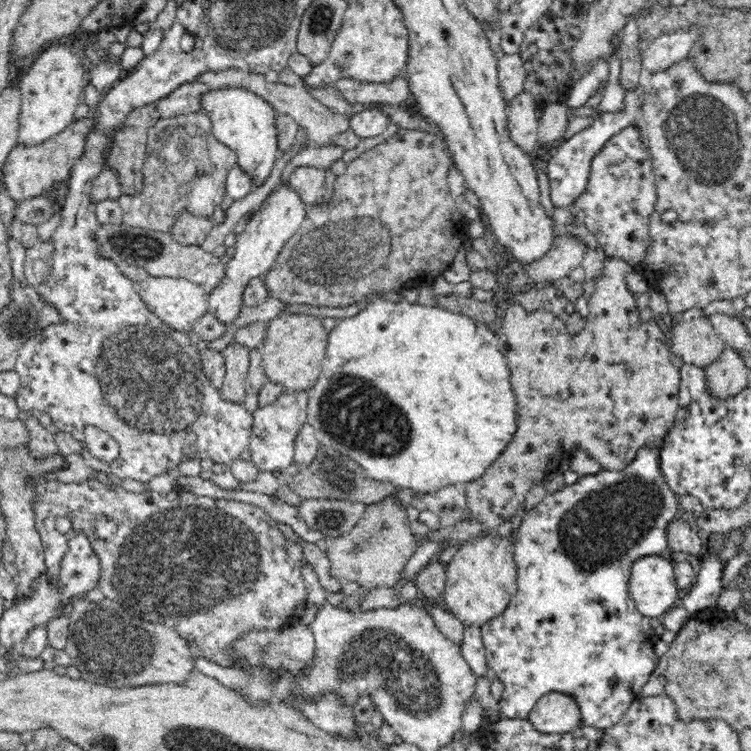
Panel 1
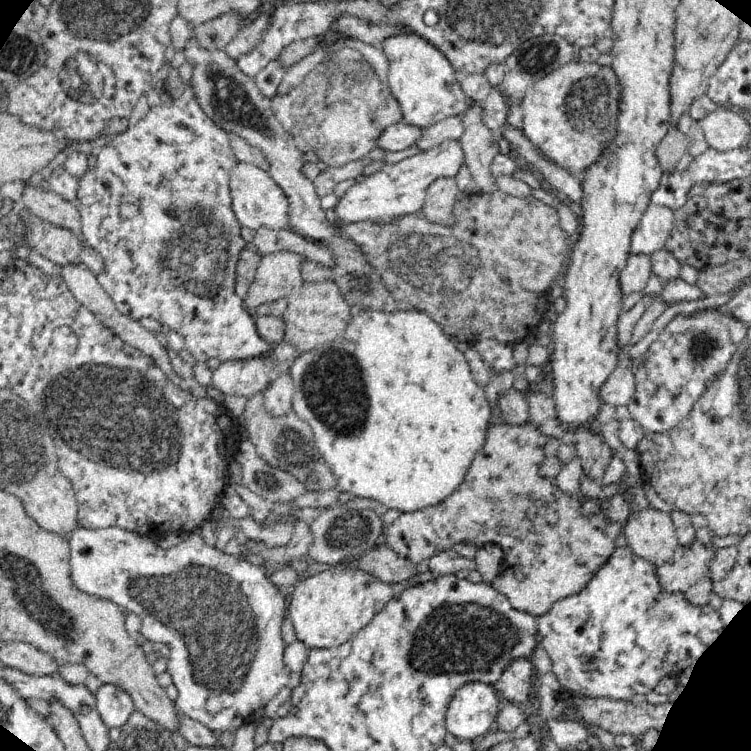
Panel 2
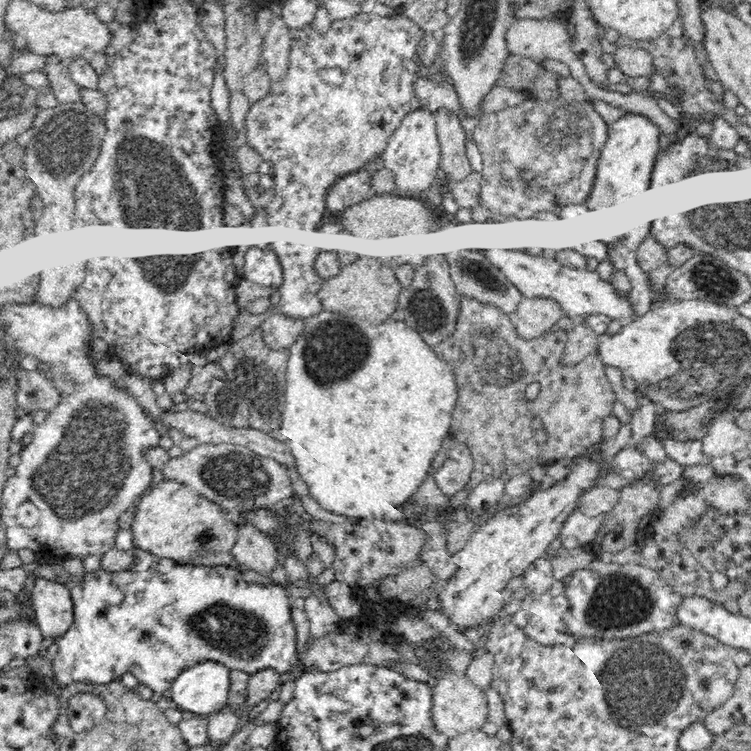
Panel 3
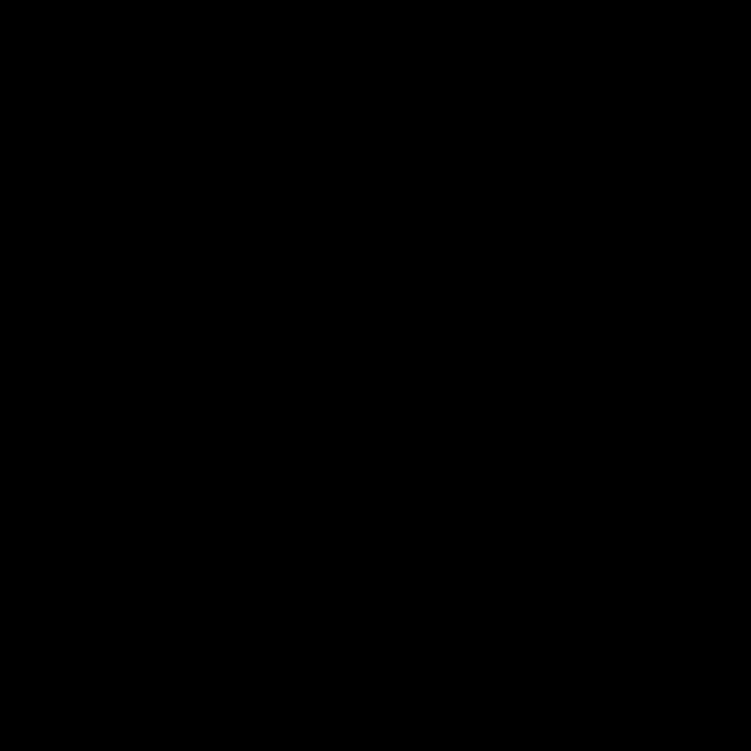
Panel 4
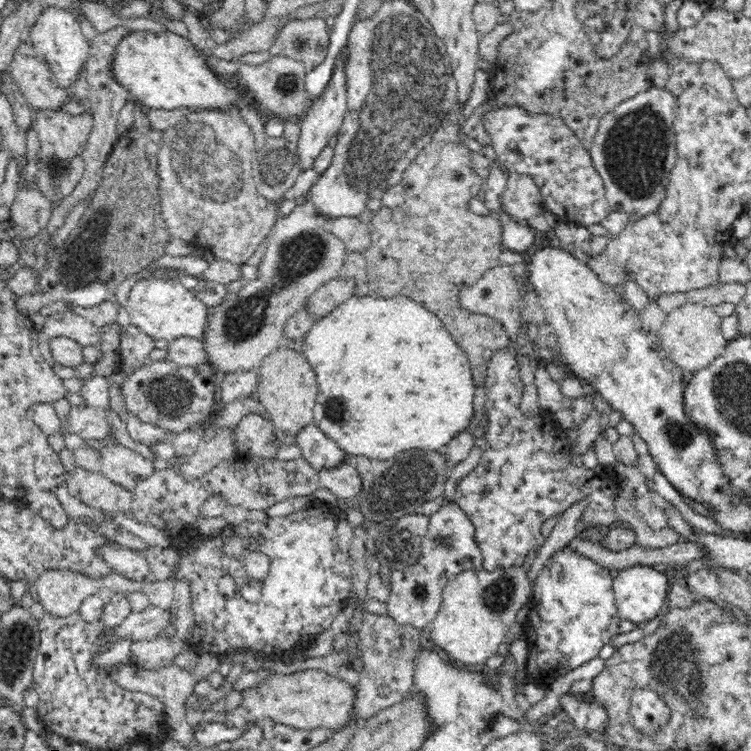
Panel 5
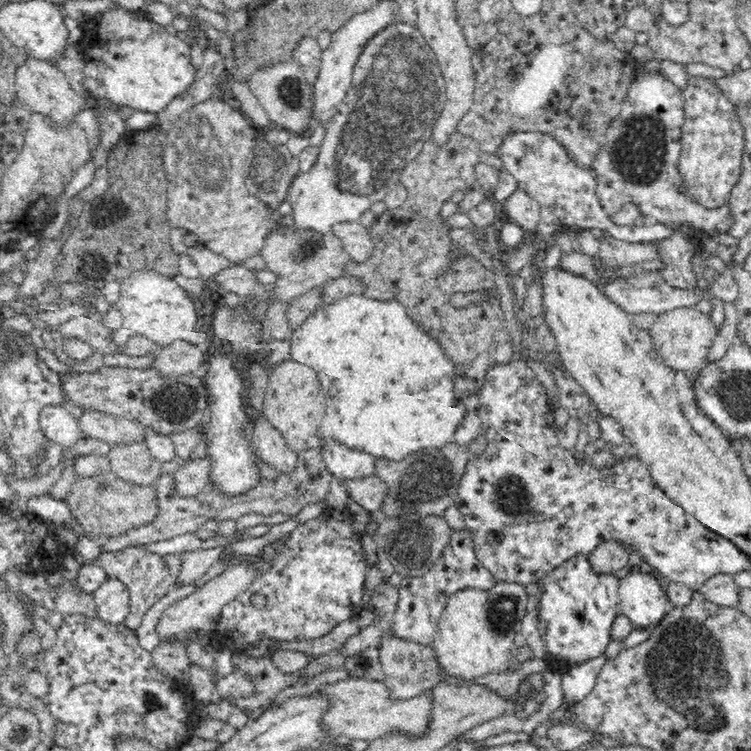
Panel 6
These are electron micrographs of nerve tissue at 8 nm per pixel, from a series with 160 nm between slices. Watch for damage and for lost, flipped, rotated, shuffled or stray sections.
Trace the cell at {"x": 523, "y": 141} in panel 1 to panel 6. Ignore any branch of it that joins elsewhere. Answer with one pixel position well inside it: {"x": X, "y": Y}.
{"x": 521, "y": 208}

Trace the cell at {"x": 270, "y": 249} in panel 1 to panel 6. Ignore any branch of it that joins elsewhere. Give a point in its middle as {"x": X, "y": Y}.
{"x": 339, "y": 61}

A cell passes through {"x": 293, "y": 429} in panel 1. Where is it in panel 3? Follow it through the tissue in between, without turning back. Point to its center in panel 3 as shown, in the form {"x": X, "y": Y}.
{"x": 261, "y": 267}

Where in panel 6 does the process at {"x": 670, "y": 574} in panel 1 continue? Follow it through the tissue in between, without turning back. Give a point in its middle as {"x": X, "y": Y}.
{"x": 641, "y": 600}

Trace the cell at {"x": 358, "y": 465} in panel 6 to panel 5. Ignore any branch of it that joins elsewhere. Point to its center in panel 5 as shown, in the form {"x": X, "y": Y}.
{"x": 324, "y": 453}

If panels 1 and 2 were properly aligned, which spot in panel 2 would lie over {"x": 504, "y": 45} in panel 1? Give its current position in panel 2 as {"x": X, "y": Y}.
{"x": 675, "y": 186}

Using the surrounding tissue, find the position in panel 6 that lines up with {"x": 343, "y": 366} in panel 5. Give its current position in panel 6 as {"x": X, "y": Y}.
{"x": 336, "y": 364}

